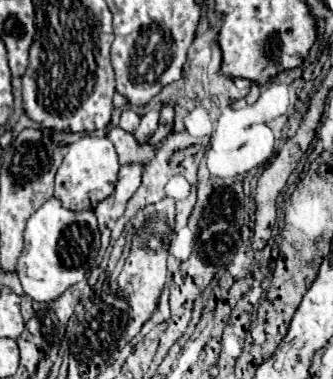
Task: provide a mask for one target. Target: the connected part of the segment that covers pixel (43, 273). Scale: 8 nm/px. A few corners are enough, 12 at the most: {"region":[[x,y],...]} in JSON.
{"region":[[50,198],[28,220],[16,266],[48,304],[86,278],[100,250],[94,212]]}

